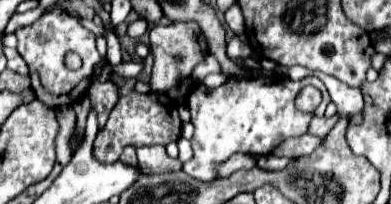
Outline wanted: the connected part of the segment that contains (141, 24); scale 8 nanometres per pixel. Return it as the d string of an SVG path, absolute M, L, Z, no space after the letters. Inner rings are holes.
M135 20L135 22L131 22L131 24L129 24L127 34L129 34L131 38L141 38L147 30L149 30L149 24L147 24L145 20Z

